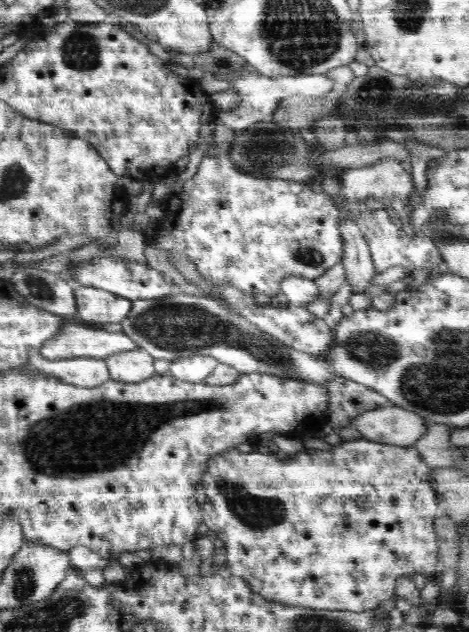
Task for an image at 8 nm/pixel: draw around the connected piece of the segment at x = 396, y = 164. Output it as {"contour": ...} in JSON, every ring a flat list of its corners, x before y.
{"contour":[[381,159,375,165,347,169,341,175,340,195,347,200,347,205,354,208,360,202,365,202,370,197,379,200,382,204,394,209,400,216,405,212,405,206,414,193,411,173,403,169,403,161,400,159]]}

